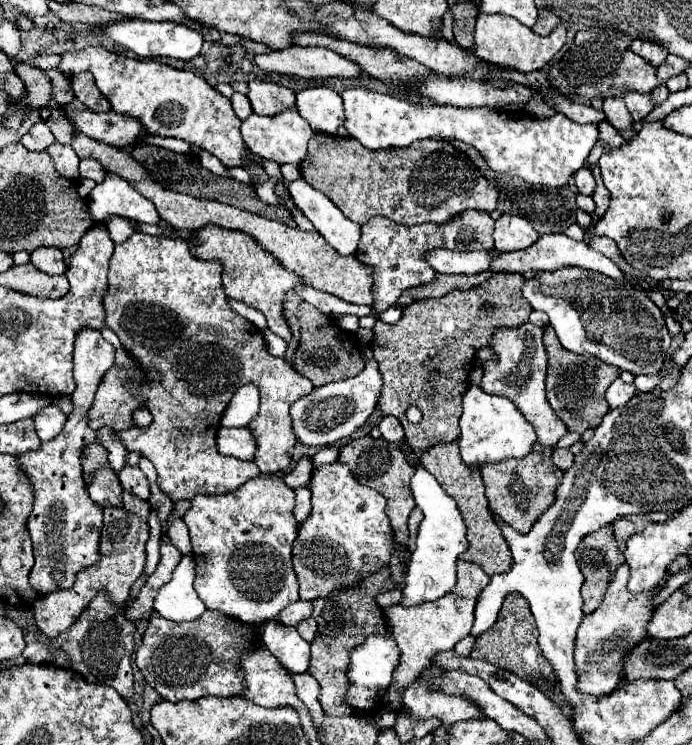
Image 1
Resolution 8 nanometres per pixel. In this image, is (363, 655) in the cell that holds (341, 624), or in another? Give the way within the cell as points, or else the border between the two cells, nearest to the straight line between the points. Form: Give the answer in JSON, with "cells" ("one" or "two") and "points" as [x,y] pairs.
{"cells":"two","points":[[350,680],[348,678],[348,668],[352,652],[358,646],[361,646],[368,639],[368,636],[383,635]]}

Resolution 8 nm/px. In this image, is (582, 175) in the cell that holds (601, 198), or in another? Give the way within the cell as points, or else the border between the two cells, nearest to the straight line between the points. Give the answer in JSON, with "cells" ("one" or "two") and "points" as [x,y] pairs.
{"cells":"two","points":[[590,167],[590,170],[592,171],[592,174],[594,175],[596,181],[596,191],[594,192],[594,195],[592,197]]}

